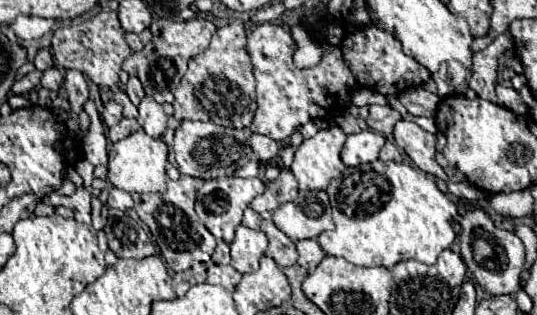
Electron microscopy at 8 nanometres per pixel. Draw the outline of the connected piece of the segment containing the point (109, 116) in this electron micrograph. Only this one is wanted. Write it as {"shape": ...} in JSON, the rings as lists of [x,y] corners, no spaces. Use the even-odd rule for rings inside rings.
{"shape":[[[110,100],[106,106],[104,106],[104,112],[102,112],[102,120],[108,124],[108,126],[114,126],[122,120],[122,106],[116,104],[114,100]]]}

